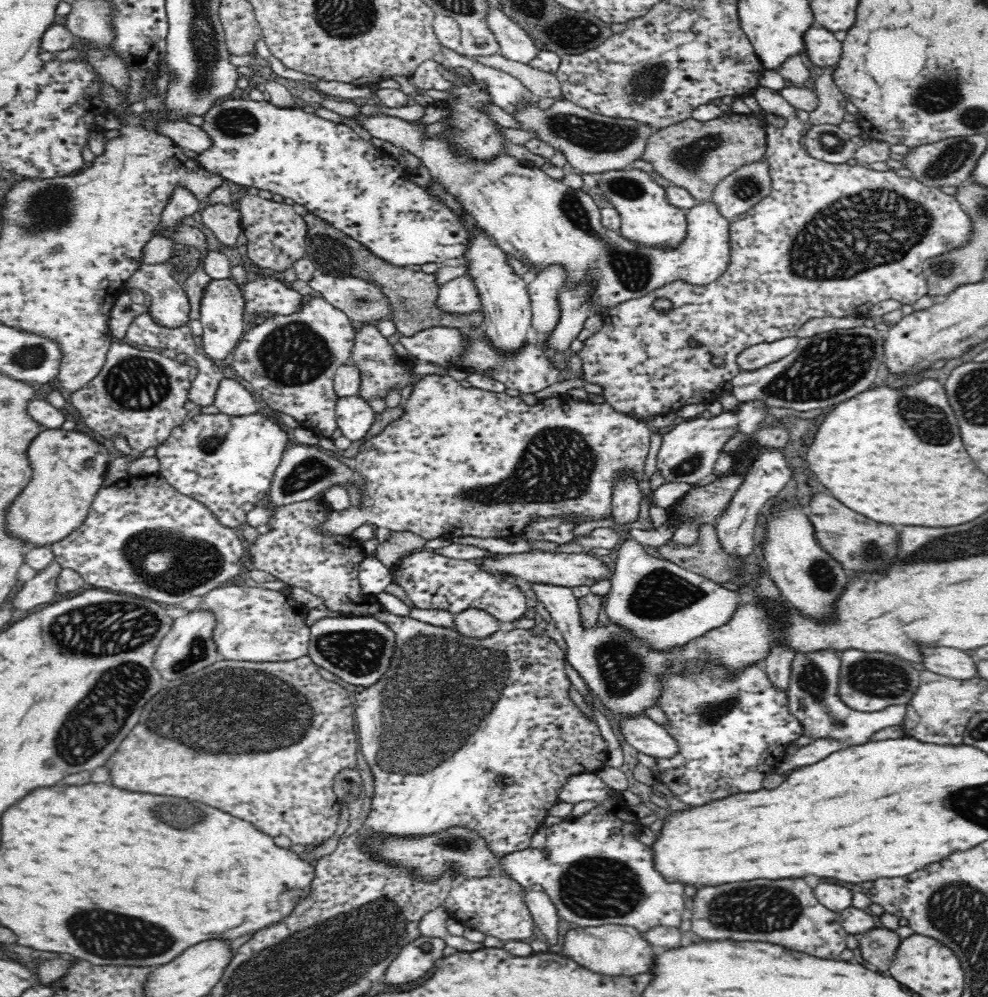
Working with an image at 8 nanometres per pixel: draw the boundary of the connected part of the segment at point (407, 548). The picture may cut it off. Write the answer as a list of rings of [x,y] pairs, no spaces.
[[[390,531],[388,538],[379,542],[374,555],[384,563],[386,568],[392,569],[402,557],[414,550],[421,550],[425,542],[425,538],[420,538],[410,531]]]

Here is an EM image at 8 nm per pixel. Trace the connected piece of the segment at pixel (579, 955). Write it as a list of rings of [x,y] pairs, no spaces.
[[[602,925],[568,927],[563,933],[560,954],[570,957],[574,962],[594,970],[594,972],[604,972],[604,974],[640,974],[646,972],[648,966],[653,961],[652,950],[656,948],[650,946],[641,935],[641,932],[628,925]]]

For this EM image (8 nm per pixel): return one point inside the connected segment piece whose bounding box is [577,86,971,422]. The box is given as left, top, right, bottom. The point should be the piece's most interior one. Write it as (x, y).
(808, 250)

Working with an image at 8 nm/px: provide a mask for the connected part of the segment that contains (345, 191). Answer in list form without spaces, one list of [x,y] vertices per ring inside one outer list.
[[[232,96],[224,97],[212,103],[212,106],[208,107],[208,110],[204,114],[201,114],[202,124],[200,128],[205,130],[212,140],[212,146],[208,150],[204,150],[202,154],[198,154],[194,161],[198,163],[198,166],[208,171],[208,173],[220,176],[224,181],[230,181],[234,184],[240,184],[240,186],[247,186],[250,188],[259,188],[260,190],[268,190],[272,195],[280,195],[286,198],[291,198],[296,204],[300,204],[311,214],[316,217],[324,219],[324,221],[331,224],[334,228],[341,230],[344,234],[356,239],[356,241],[364,244],[368,247],[372,253],[377,257],[383,258],[385,261],[392,263],[394,266],[406,266],[408,264],[426,264],[426,262],[437,262],[440,266],[447,263],[459,261],[459,256],[463,253],[467,240],[467,230],[459,224],[456,215],[452,211],[448,211],[448,208],[440,205],[440,203],[434,203],[430,199],[430,195],[423,189],[418,188],[417,185],[406,184],[404,188],[404,182],[396,186],[396,166],[397,162],[394,157],[383,154],[380,149],[375,148],[370,140],[360,138],[354,130],[352,130],[348,124],[342,122],[336,124],[330,120],[326,120],[319,115],[306,113],[302,108],[288,107],[280,108],[270,103],[270,101],[251,100],[234,98]]]

